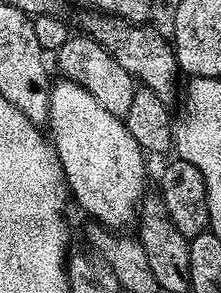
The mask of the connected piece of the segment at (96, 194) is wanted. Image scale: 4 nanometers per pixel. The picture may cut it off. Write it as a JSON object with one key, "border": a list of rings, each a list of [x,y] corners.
{"border":[[[62,77],[51,86],[50,100],[48,101],[48,126],[50,125],[50,135],[48,131],[48,139],[52,144],[52,151],[58,157],[58,163],[62,166],[62,175],[66,178],[66,186],[69,194],[78,202],[78,207],[86,215],[94,218],[95,224],[101,225],[107,229],[126,229],[126,227],[135,222],[136,216],[139,214],[140,204],[143,202],[144,193],[142,190],[146,187],[146,159],[143,149],[140,145],[136,145],[136,137],[132,137],[132,133],[128,133],[125,122],[119,116],[108,113],[108,109],[104,109],[104,105],[100,105],[100,101],[96,101],[96,97],[92,97],[92,93],[88,93],[88,89],[84,89],[80,85],[76,85],[68,78]]]}

